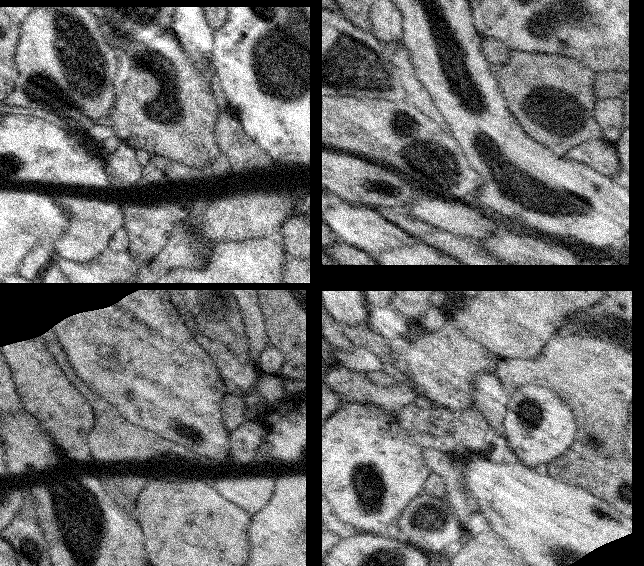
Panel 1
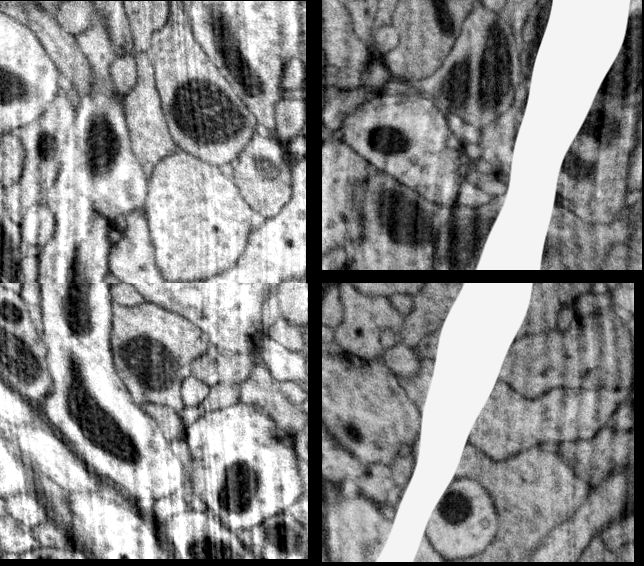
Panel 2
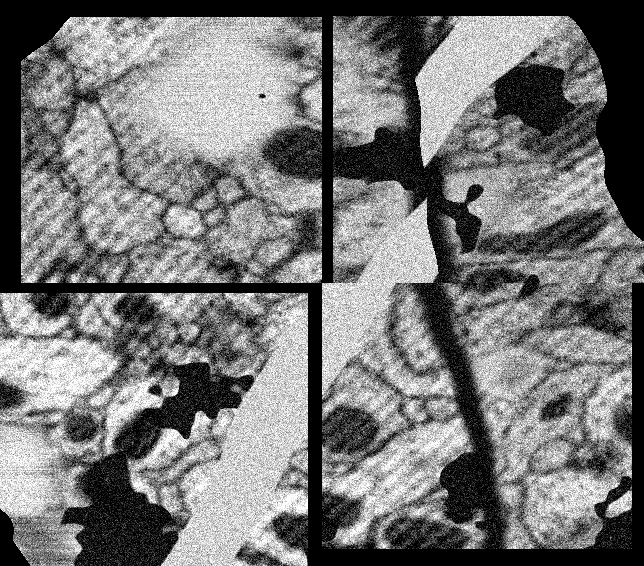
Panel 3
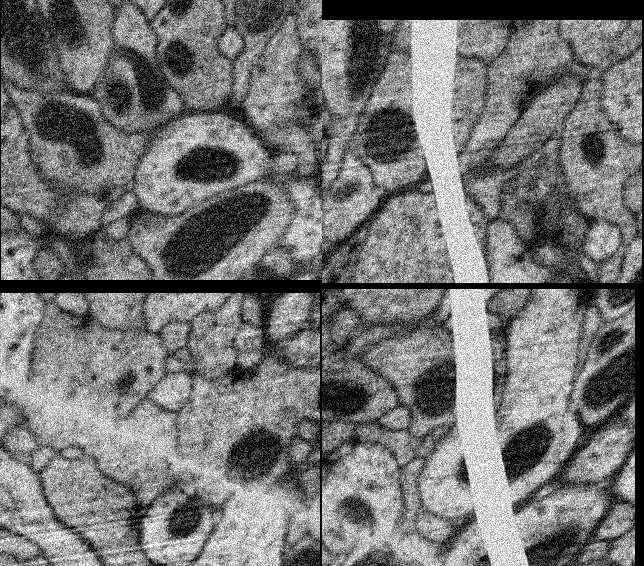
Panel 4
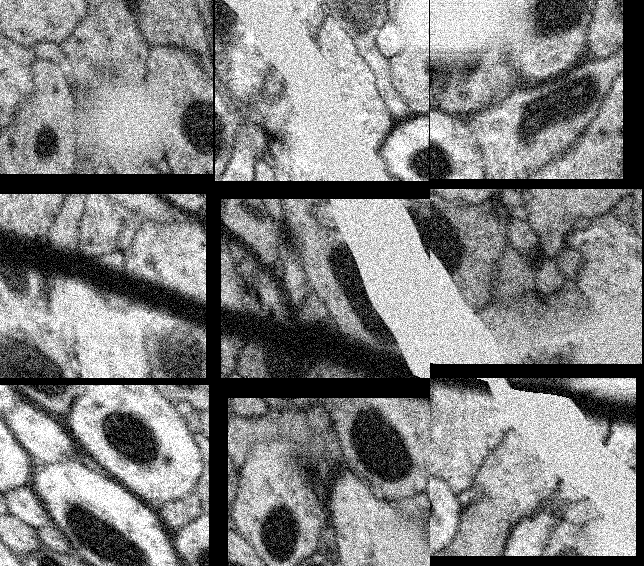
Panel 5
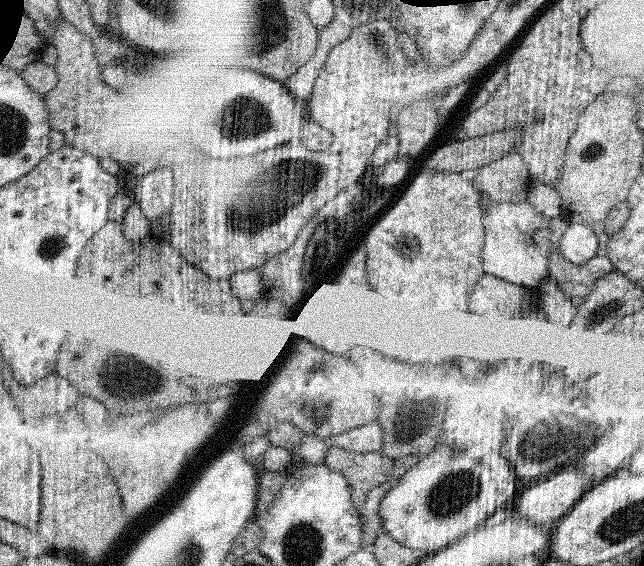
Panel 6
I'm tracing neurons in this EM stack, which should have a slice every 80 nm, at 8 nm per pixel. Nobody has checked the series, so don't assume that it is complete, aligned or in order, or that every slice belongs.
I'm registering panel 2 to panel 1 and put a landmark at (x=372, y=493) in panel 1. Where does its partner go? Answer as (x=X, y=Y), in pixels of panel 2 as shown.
(x=243, y=486)

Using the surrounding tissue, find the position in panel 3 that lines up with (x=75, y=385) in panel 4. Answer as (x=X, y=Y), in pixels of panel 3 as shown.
(x=129, y=129)

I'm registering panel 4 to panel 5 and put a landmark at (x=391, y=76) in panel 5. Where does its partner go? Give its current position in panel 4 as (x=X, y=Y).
(x=230, y=75)

